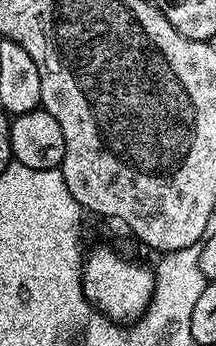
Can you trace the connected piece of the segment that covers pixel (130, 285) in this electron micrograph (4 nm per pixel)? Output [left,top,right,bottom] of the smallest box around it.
[82,246,156,322]

